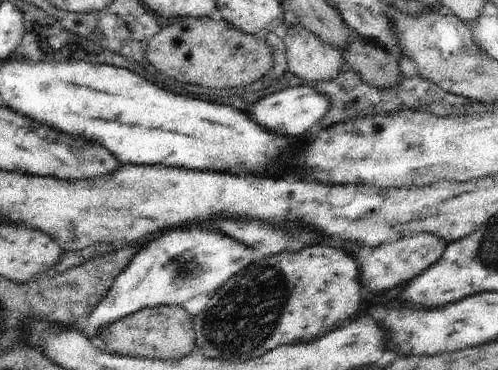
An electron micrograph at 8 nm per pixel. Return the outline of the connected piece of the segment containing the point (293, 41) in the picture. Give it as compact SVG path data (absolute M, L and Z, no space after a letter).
M300 24L288 28L288 32L283 32L282 37L288 46L285 52L288 74L296 78L293 80L295 82L331 81L346 67L342 50L325 45Z

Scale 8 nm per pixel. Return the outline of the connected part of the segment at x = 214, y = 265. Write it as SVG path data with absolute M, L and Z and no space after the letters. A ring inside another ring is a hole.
M186 226L184 230L182 228L172 228L172 230L166 230L160 238L156 238L154 242L150 242L150 244L146 244L134 258L130 259L129 265L114 279L112 286L108 289L106 296L100 300L100 302L94 307L94 310L90 314L90 320L88 326L82 330L82 332L90 338L90 340L97 345L101 345L101 328L109 325L111 322L116 322L118 319L123 319L126 315L132 314L134 311L139 311L140 309L146 307L157 307L160 305L178 305L182 307L184 302L188 302L188 300L192 300L192 298L196 298L198 294L210 294L210 292L214 292L214 290L218 290L218 288L222 288L226 282L228 282L228 278L230 276L234 276L234 274L238 274L242 268L246 268L248 264L252 264L256 260L256 250L254 248L250 248L250 246L246 246L244 242L238 242L238 240L234 240L234 238L230 238L230 236L226 236L226 234L222 234L222 232L216 232L216 230L208 230L208 228L202 228L202 226Z

